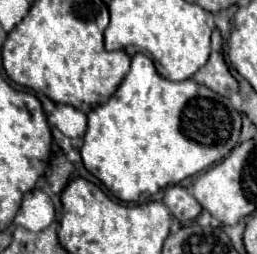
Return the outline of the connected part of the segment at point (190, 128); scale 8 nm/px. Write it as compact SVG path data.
M138 53L132 57L132 65L124 81L118 85L116 93L96 109L88 113L88 129L82 145L84 167L94 173L96 159L96 177L108 187L108 191L117 199L126 203L146 203L150 195L158 193L168 185L176 185L186 177L192 177L206 167L220 163L240 137L240 113L232 103L210 91L204 85L194 83L192 79L174 83L162 79L154 69L154 63Z

